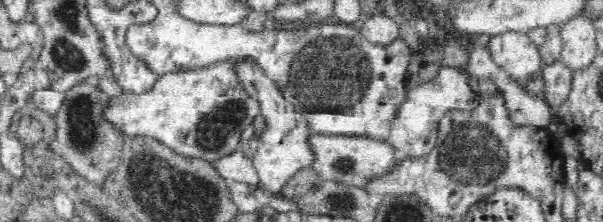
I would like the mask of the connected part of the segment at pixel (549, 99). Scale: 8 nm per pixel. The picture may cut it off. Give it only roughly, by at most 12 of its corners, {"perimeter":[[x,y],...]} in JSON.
{"perimeter":[[561,62],[544,66],[543,98],[552,109],[571,94],[573,71]]}

